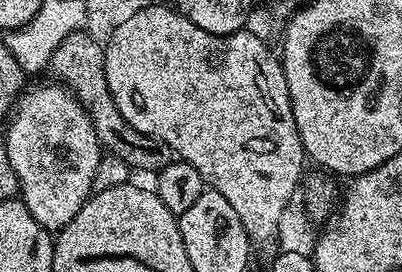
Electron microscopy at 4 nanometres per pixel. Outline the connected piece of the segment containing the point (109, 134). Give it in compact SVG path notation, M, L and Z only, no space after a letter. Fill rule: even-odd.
M85 31L71 34L67 39L63 39L63 43L59 43L55 55L49 60L48 68L53 69L54 75L57 76L54 78L64 85L85 109L85 114L95 127L95 135L110 154L118 156L130 170L142 169L160 173L163 167L169 165L171 150L167 147L167 143L146 133L135 131L126 121L118 118L115 99L111 99L108 93L105 50L100 40L90 37Z

